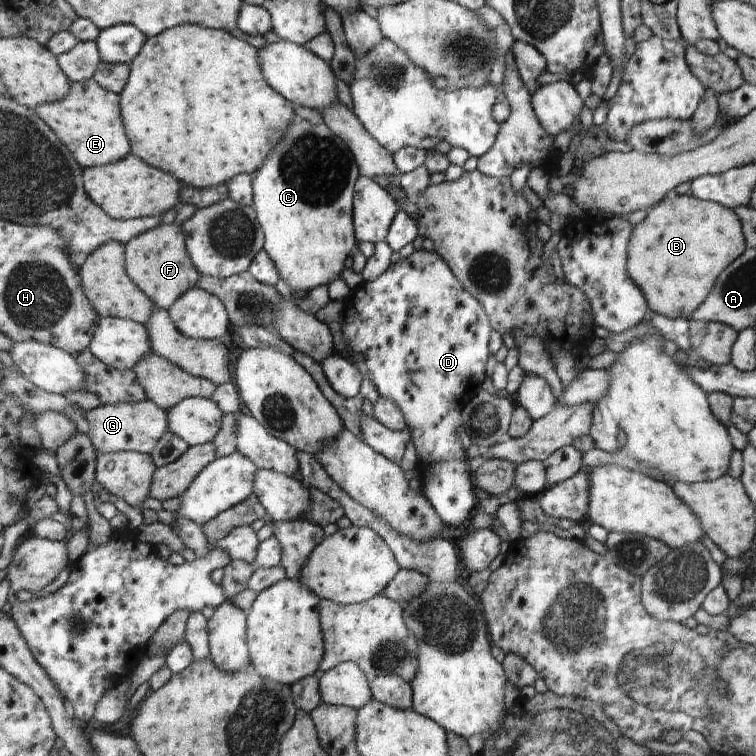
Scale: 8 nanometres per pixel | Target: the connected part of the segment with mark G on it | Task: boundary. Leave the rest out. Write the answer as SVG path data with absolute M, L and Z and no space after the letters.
M149 399L141 402L122 402L122 404L102 404L86 412L90 424L90 436L96 449L102 453L135 451L151 455L156 442L168 431L168 412Z

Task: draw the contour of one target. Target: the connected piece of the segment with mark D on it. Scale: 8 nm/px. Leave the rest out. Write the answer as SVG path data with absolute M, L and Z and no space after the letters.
M424 249L414 250L408 258L391 264L376 280L364 282L352 293L350 302L354 304L357 318L344 318L342 338L348 344L343 352L351 357L362 354L378 397L392 400L402 410L406 425L410 428L410 441L416 446L417 457L420 458L418 466L425 466L424 473L417 470L423 494L433 503L442 522L458 528L470 518L476 504L464 448L460 446L458 438L458 428L464 422L460 420L460 404L464 406L472 396L478 394L488 371L486 358L490 356L488 340L492 332L489 315L478 296L462 287L461 280L453 274L449 264L435 251L427 252Z

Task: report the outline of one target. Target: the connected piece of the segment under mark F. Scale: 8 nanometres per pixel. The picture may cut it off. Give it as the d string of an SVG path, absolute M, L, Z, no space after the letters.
M178 223L157 225L126 244L126 270L147 298L160 309L169 311L191 289L198 286L201 274L186 250L182 227Z

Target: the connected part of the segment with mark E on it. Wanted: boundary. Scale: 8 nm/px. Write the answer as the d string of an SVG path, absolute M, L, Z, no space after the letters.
M95 79L76 82L72 92L62 102L48 102L36 106L41 118L60 136L84 169L106 166L124 160L132 154L132 144L122 114L121 95L106 90Z

